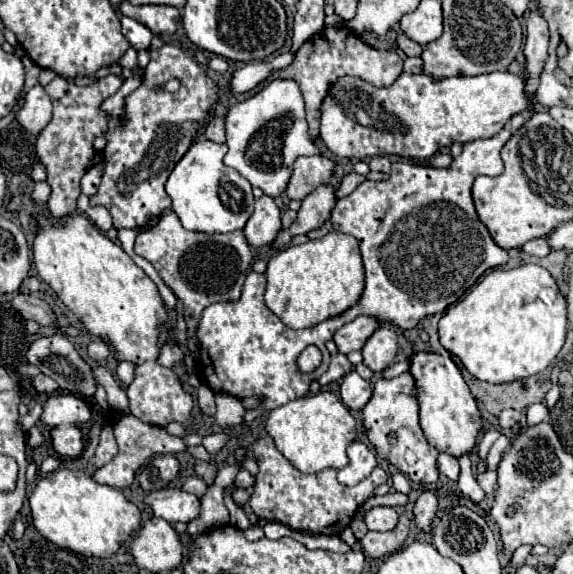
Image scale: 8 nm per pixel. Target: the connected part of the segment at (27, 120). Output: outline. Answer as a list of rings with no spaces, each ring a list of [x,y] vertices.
[[[41,85],[27,91],[23,109],[17,113],[17,121],[33,135],[37,135],[51,121],[51,101]]]

